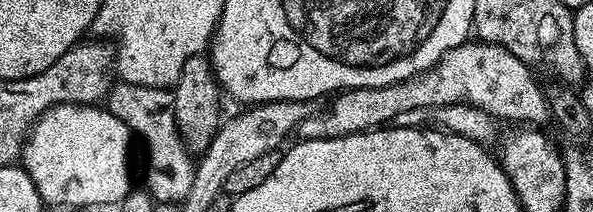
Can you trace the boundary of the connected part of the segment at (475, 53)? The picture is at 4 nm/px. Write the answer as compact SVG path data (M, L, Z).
M467 40L462 46L451 48L438 62L430 68L424 70L422 74L417 74L413 78L408 78L402 82L396 82L390 86L380 86L379 88L359 88L358 90L347 90L338 93L332 99L326 110L310 113L309 117L303 119L295 131L298 139L306 138L342 138L344 134L361 134L364 130L376 130L392 123L399 112L411 112L412 110L426 111L427 106L440 108L442 106L453 106L456 102L463 102L470 106L478 106L481 110L488 111L496 119L511 118L517 124L541 124L537 122L549 122L551 111L549 109L549 99L546 91L533 79L534 71L525 65L523 60L511 56L501 46L493 46L489 42L480 40Z

